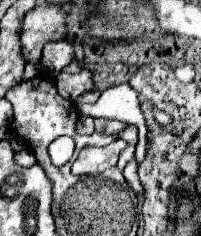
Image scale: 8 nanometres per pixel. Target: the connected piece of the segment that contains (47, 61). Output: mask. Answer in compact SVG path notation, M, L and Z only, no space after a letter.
M65 40L49 42L41 52L41 66L51 76L57 76L71 62L73 62L73 46Z

